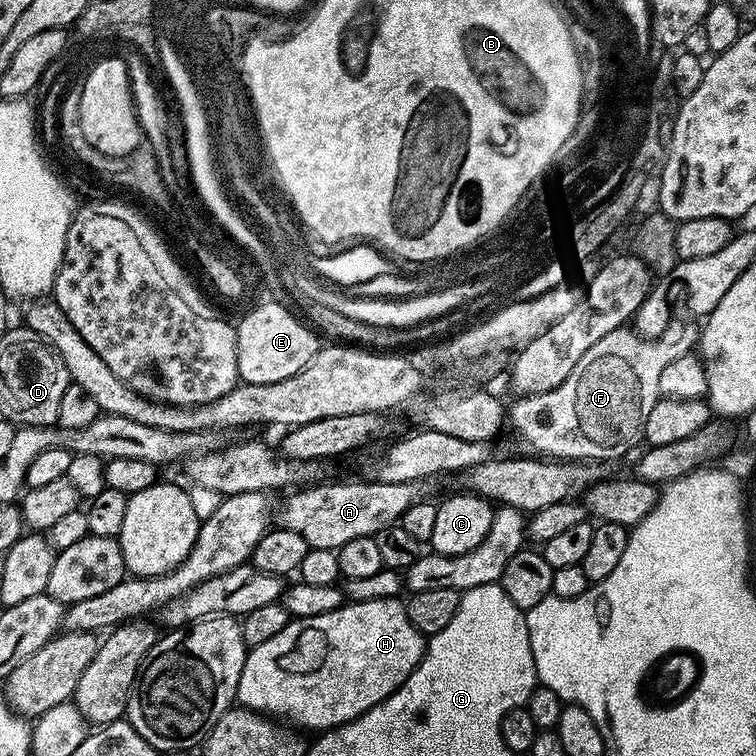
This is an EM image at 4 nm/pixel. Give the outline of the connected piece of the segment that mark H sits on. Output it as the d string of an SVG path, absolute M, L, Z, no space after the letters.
M382 598L374 602L358 602L357 600L345 602L338 610L330 610L330 614L318 614L314 618L302 618L301 620L289 619L286 627L278 634L274 634L274 638L270 638L270 642L262 642L262 646L251 649L242 666L242 678L238 678L236 700L252 712L263 712L269 717L280 722L287 722L297 729L309 728L312 732L326 731L325 733L327 733L329 730L341 728L343 724L349 724L354 718L358 718L366 710L378 706L378 702L382 702L390 694L394 694L394 690L398 690L398 686L402 686L402 682L406 682L406 678L410 678L410 674L422 662L425 647L426 637L414 626L414 622L410 622L408 609L403 599Z

